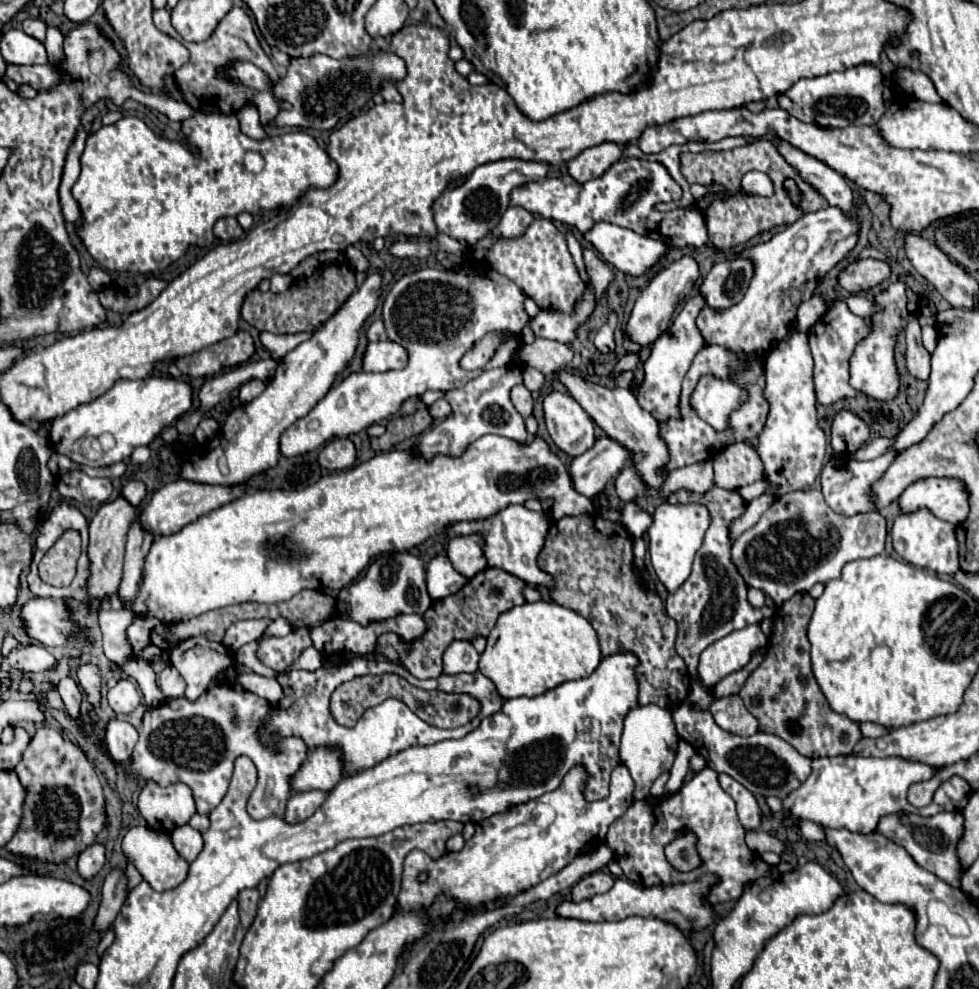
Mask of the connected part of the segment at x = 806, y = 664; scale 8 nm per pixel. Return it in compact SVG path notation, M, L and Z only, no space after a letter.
M795 594L787 602L783 602L775 616L773 616L773 632L769 636L767 648L765 648L765 660L751 672L747 682L741 686L739 696L745 704L745 708L759 720L759 730L777 734L785 742L789 742L799 754L807 758L819 758L819 756L843 756L851 754L853 746L861 740L859 724L851 722L847 716L835 714L829 706L827 700L823 698L815 676L811 672L811 660L809 660L809 640L807 640L807 624L813 614L815 600L809 594Z

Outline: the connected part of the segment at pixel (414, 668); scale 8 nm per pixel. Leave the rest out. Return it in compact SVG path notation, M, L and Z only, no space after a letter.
M485 568L475 578L471 578L463 586L463 590L459 590L457 594L445 600L431 604L431 608L425 612L429 622L427 638L423 638L423 642L415 642L411 652L405 652L405 646L399 646L393 634L385 634L381 638L383 646L379 648L379 652L393 662L395 660L401 662L417 678L437 678L441 674L443 650L455 638L471 640L475 636L487 636L503 612L509 612L513 606L521 606L525 602L521 594L523 588L525 588L525 582L519 582L519 578L515 578L513 574L507 574L505 570L499 570L499 568Z

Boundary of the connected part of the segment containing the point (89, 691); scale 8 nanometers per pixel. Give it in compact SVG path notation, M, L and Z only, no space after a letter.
M79 664L77 666L77 684L81 686L81 690L85 692L87 702L91 704L91 708L95 708L95 712L99 712L101 706L101 674L99 674L99 666L97 664Z

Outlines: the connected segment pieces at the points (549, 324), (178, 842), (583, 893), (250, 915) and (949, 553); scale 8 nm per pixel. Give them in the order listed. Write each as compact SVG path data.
M587 284L583 296L575 302L573 312L557 312L557 310L541 310L535 318L531 318L529 326L535 338L547 338L563 344L571 344L577 338L577 330L589 322L595 310L595 288Z
M179 826L171 832L171 842L175 846L175 850L179 852L179 856L183 856L185 860L193 862L199 852L203 850L203 836L201 832L197 832L195 828L191 826Z
M593 872L589 876L585 876L579 884L573 886L573 902L583 902L593 898L595 894L603 894L607 890L611 890L611 886L615 884L615 878L607 872Z
M249 888L249 890L241 890L239 896L237 896L237 902L239 902L239 916L241 916L241 922L243 926L251 926L253 918L255 918L255 912L257 912L257 904L259 904L259 892L255 888Z
M919 510L915 514L897 516L893 530L891 530L891 538L893 538L893 550L905 562L909 562L917 568L925 568L935 574L949 574L949 576L955 576L955 572L959 570L955 526L935 518L929 510Z

